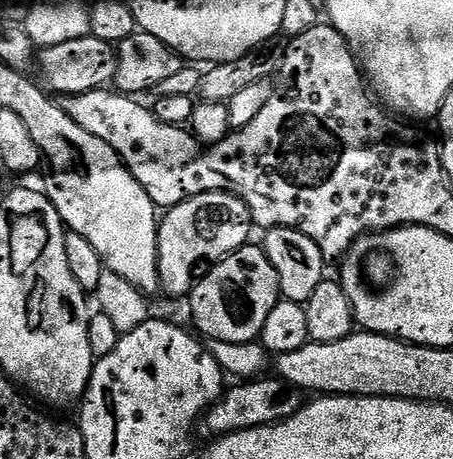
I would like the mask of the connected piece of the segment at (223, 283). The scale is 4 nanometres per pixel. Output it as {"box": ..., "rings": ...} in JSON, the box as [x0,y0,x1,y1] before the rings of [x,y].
{"box":[190,245,281,345],"rings":[[[259,245],[237,249],[232,255],[216,262],[211,269],[190,290],[191,315],[195,318],[196,327],[194,330],[200,336],[208,335],[219,343],[242,345],[256,342],[262,336],[269,313],[273,313],[273,305],[277,305],[281,298],[277,269],[269,265],[269,257],[265,257]]]}

